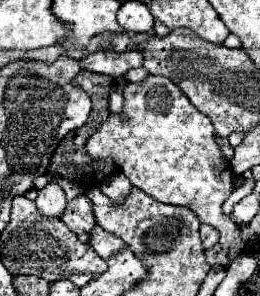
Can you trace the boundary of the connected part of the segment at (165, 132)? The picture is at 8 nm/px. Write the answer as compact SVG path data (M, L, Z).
M150 75L140 83L126 83L122 119L110 117L88 139L86 149L88 149L90 157L94 157L94 159L112 157L114 163L120 167L120 171L130 179L130 183L134 187L140 187L150 197L154 197L162 203L190 207L200 217L202 223L212 225L220 233L220 247L226 251L226 255L230 259L238 257L244 251L244 243L242 243L238 225L222 211L222 203L234 191L232 167L230 167L228 159L224 159L220 153L212 121L204 113L200 113L170 79L160 77L160 75Z

